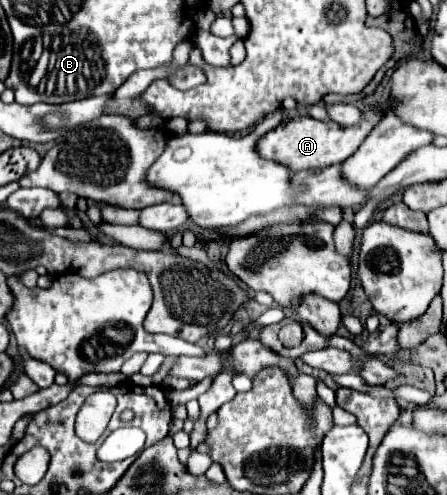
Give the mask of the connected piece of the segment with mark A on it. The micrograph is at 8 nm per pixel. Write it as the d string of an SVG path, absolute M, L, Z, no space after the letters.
M384 96L382 102L362 110L362 120L354 126L340 126L336 122L322 122L322 120L314 120L310 116L292 118L286 124L282 122L278 128L270 130L262 138L262 144L258 144L258 152L262 152L262 156L266 156L266 158L278 160L282 164L290 164L290 168L294 168L294 172L308 170L308 168L326 168L326 166L332 166L332 164L342 164L348 156L352 156L360 148L364 138L380 124L380 120L388 112L392 112L392 108L396 104L398 102L392 96Z

